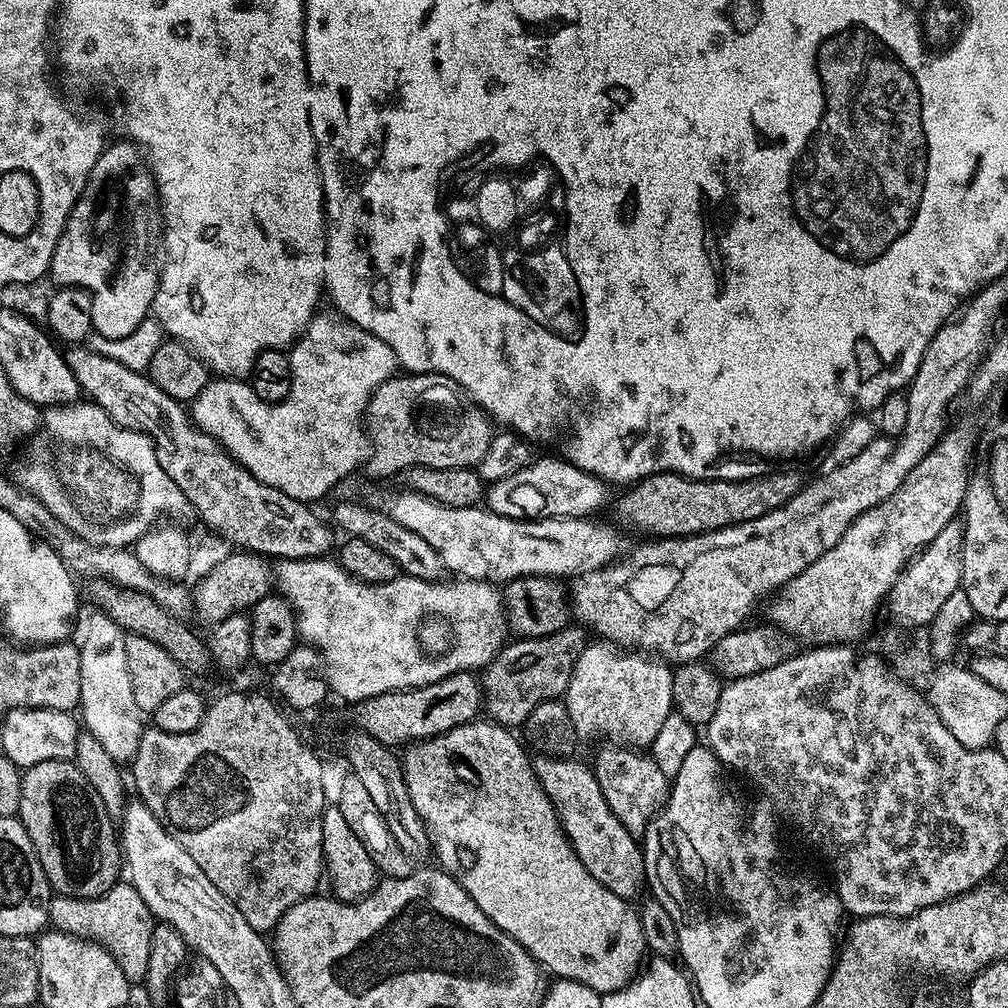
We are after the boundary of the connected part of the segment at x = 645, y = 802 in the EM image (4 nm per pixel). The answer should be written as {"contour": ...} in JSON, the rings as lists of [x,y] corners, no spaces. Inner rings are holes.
{"contour":[[[608,742],[605,748],[597,750],[596,764],[594,763],[598,786],[602,786],[602,798],[606,798],[606,806],[614,810],[614,818],[618,818],[622,826],[626,826],[628,833],[637,838],[643,837],[645,830],[648,829],[648,821],[663,807],[664,801],[668,799],[670,787],[670,777],[662,774],[662,770],[658,770],[658,762],[654,762],[651,755],[644,753],[643,756],[640,752],[643,751],[632,746],[621,746],[616,742]]]}

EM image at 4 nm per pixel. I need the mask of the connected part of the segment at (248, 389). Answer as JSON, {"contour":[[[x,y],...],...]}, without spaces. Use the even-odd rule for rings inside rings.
{"contour":[[[335,310],[317,311],[312,321],[308,323],[306,331],[291,345],[290,370],[292,371],[292,385],[290,386],[290,394],[282,402],[277,404],[267,404],[265,400],[260,400],[258,394],[254,394],[251,383],[245,382],[240,378],[212,378],[196,399],[190,404],[190,419],[197,428],[200,428],[208,436],[213,436],[216,443],[254,478],[258,478],[260,484],[265,484],[271,488],[276,488],[282,494],[286,494],[295,500],[303,500],[305,502],[313,502],[312,500],[320,500],[339,480],[344,480],[351,474],[355,468],[363,469],[368,462],[369,457],[373,454],[372,442],[369,440],[369,429],[366,427],[366,413],[369,411],[369,404],[372,395],[376,393],[376,388],[382,386],[388,379],[397,375],[398,365],[394,350],[390,350],[390,346],[386,346],[386,342],[382,342],[382,338],[378,338],[374,334],[370,334],[366,330],[362,330],[362,326],[358,326],[352,320],[347,320],[341,312]]]}

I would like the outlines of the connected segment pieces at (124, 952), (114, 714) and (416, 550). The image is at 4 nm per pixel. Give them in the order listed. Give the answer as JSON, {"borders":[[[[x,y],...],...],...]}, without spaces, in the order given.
{"borders":[[[[117,882],[106,894],[94,898],[74,898],[53,895],[48,903],[48,923],[55,931],[81,936],[100,944],[122,966],[129,982],[144,980],[146,966],[150,966],[150,934],[154,934],[157,919],[150,906],[142,902],[142,894],[130,882]]],[[[103,607],[84,608],[77,611],[74,621],[74,640],[80,650],[80,673],[82,690],[80,691],[79,715],[84,715],[83,727],[102,742],[103,749],[117,762],[131,762],[136,757],[138,742],[146,727],[146,713],[134,702],[134,686],[130,682],[130,666],[126,666],[125,631],[119,628],[114,618]]],[[[357,501],[340,504],[333,510],[332,516],[336,519],[335,527],[352,535],[353,539],[364,543],[373,551],[383,557],[387,556],[400,568],[403,575],[416,577],[419,580],[430,581],[432,583],[441,581],[447,577],[447,569],[441,558],[422,538],[414,534],[413,531],[406,530],[399,526],[386,515],[382,515],[376,509],[369,508],[366,504]]]]}

